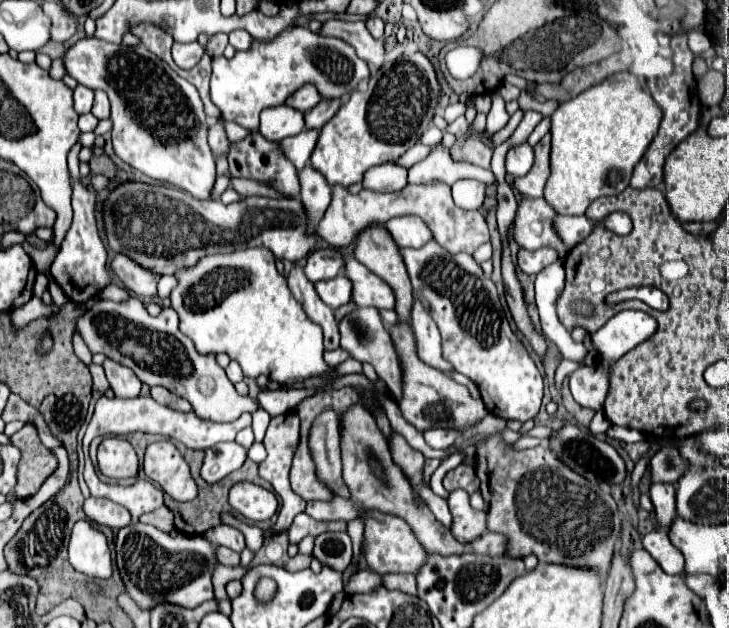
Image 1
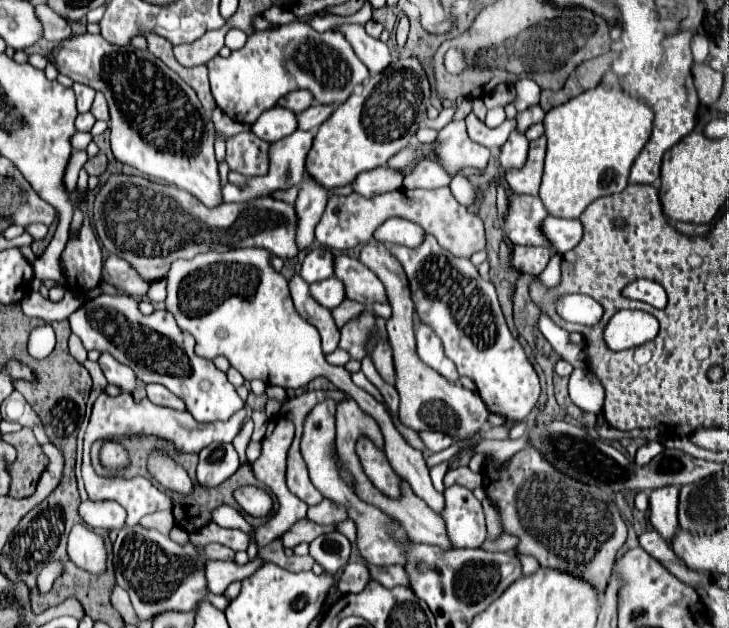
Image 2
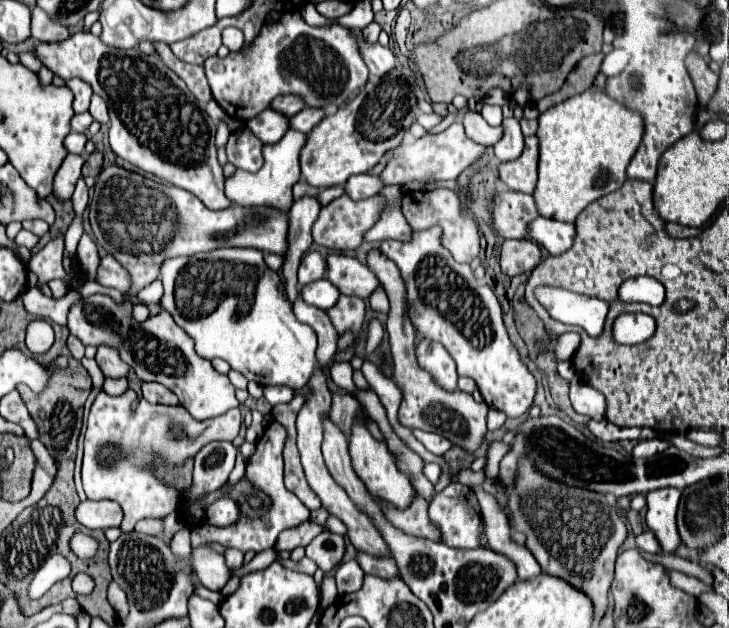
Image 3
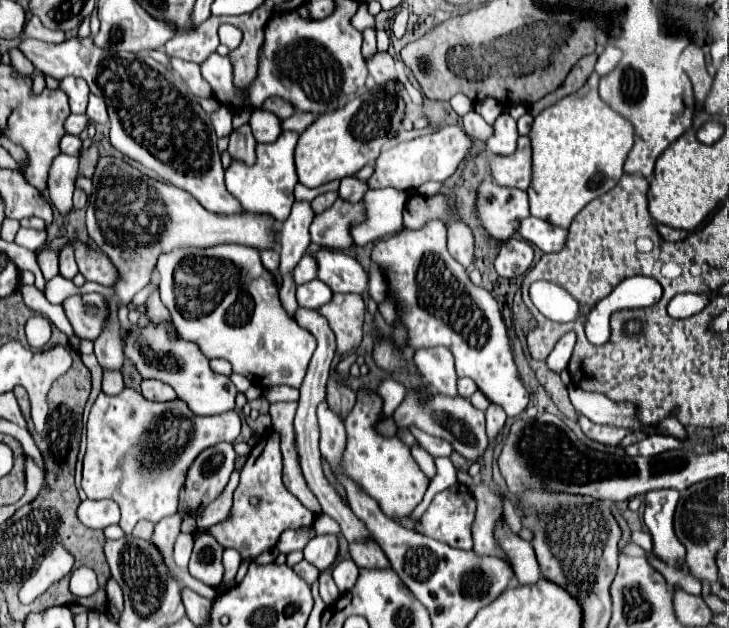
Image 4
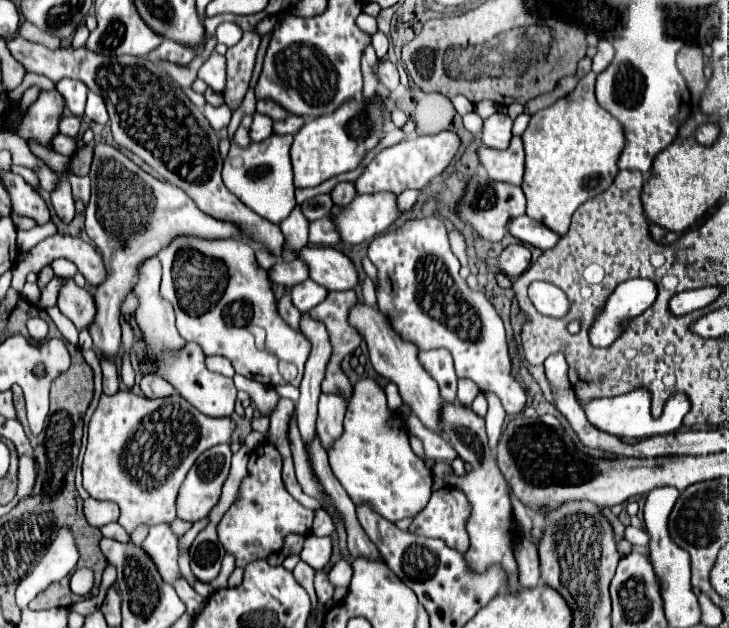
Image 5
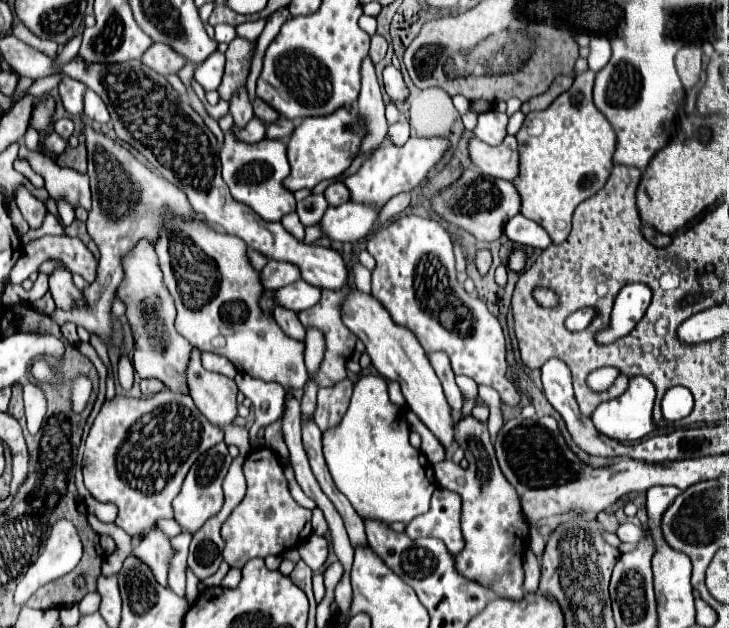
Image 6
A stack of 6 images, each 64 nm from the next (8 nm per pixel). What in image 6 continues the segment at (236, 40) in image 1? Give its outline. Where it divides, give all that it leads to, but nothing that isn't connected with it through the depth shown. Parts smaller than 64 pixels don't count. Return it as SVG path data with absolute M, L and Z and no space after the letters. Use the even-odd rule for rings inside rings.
M220 24L220 26L214 26L214 40L216 42L226 42L230 44L232 40L236 38L236 32L230 24Z

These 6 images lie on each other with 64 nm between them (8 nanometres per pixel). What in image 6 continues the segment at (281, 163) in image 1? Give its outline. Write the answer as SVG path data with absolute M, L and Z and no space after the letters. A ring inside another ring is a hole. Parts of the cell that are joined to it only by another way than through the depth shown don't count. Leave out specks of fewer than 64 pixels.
M240 86L236 90L236 94L230 98L230 114L234 116L236 126L242 126L242 124L246 124L248 120L254 118L252 116L252 104L250 104L246 86Z

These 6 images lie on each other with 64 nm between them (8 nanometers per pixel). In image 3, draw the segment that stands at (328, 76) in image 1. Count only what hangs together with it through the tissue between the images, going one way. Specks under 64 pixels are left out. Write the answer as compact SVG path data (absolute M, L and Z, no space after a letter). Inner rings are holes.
M288 14L264 24L258 38L246 50L230 52L226 58L208 58L204 72L214 100L228 116L240 120L258 116L280 94L300 96L306 108L342 106L368 80L368 68L350 29L339 24L308 26L300 16Z

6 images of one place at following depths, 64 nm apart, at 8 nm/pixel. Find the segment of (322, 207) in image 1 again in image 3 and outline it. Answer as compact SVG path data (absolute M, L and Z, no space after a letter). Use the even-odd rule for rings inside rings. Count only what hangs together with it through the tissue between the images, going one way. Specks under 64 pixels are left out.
M304 196L296 200L288 212L288 250L284 252L284 264L282 264L282 278L284 278L284 292L286 298L294 304L298 296L298 280L296 270L300 264L300 258L312 244L312 224L316 216L320 214L318 198Z

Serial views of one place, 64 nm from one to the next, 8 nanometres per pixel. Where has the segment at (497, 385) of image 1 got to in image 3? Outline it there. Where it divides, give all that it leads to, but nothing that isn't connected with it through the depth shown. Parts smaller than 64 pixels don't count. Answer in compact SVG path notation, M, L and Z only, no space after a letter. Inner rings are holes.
M432 226L422 232L412 232L412 240L408 242L384 240L380 252L390 258L402 274L408 316L416 328L416 340L426 338L444 344L458 366L458 376L472 378L490 408L502 410L508 418L526 414L536 394L536 380L520 362L508 338L500 302L492 288L478 282L472 268L468 264L458 264L442 246L442 228Z

